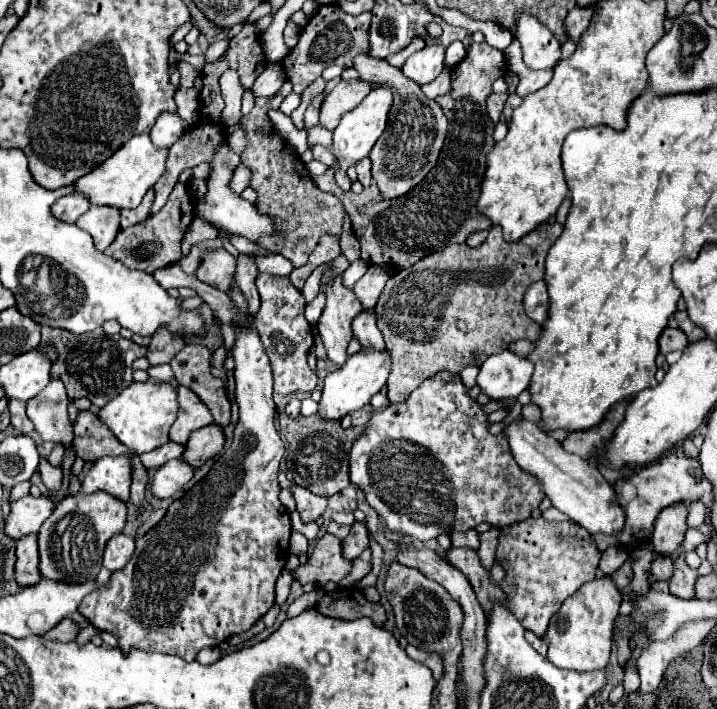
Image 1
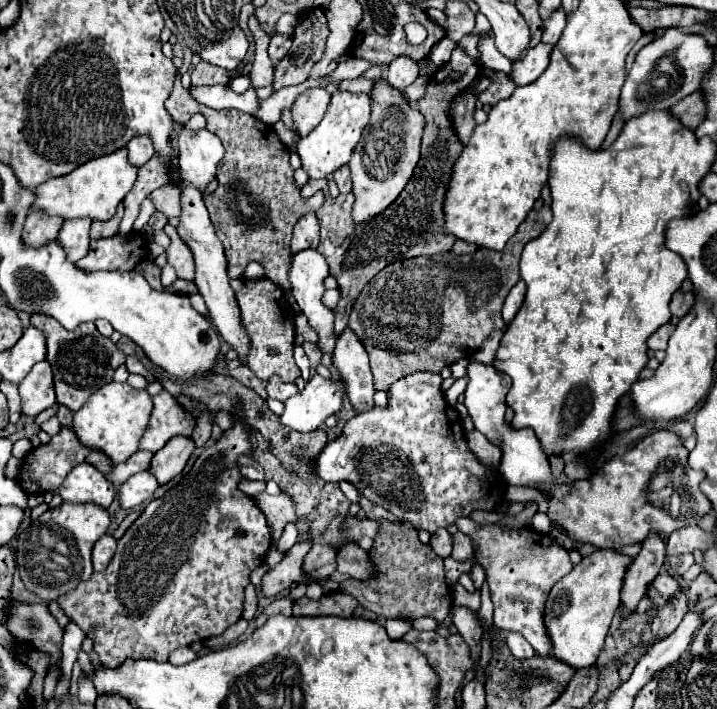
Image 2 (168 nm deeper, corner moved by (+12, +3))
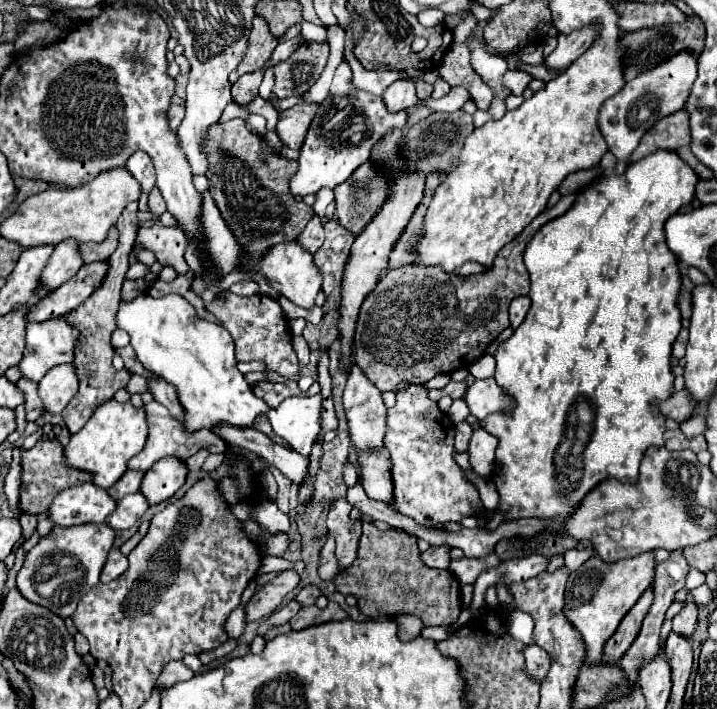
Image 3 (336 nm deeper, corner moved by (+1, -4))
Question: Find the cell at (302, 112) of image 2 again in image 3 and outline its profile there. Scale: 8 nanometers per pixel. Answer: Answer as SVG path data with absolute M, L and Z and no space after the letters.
M299 103L285 111L279 111L279 121L275 125L275 133L279 135L281 143L289 149L301 149L303 137L309 129L311 119L315 117L317 103Z

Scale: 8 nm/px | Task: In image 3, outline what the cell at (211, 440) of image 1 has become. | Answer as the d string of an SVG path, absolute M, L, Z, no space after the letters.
M167 457L163 461L157 461L143 475L139 491L145 495L149 505L157 505L171 499L177 493L177 489L185 483L185 479L187 479L185 463L179 463L179 459Z

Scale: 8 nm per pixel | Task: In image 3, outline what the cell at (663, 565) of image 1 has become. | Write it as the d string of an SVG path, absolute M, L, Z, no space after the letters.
M687 603L685 609L673 617L673 633L679 633L681 637L691 637L697 625L697 605Z

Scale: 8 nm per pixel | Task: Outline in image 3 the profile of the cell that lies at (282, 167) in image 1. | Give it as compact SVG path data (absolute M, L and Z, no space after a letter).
M231 119L225 123L215 123L211 129L207 129L207 161L209 169L205 177L209 179L209 193L215 199L223 219L235 233L241 247L247 251L247 259L253 265L259 261L259 257L275 243L281 241L293 241L299 237L299 233L305 229L309 219L315 215L315 211L305 205L303 201L297 201L289 191L289 179L297 171L297 161L287 161L281 155L271 155L267 163L259 161L259 147L261 137L247 131L243 119Z

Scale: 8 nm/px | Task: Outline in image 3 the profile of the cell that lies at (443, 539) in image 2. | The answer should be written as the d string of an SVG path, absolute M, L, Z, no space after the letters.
M429 547L423 553L423 563L427 567L437 567L437 569L449 569L451 557L449 557L449 547Z

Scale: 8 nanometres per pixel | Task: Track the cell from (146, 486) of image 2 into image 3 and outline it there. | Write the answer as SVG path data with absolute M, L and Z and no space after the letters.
M133 493L131 497L123 497L117 501L117 507L115 511L107 517L107 525L113 529L113 531L125 531L125 529L131 529L139 517L147 511L147 501L143 501L145 497L141 493Z

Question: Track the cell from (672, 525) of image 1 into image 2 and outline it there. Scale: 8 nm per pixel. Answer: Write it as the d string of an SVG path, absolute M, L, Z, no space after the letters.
M650 534L626 570L624 586L622 586L622 606L624 612L630 614L636 610L638 602L644 598L648 584L660 574L666 558L666 542L658 534Z

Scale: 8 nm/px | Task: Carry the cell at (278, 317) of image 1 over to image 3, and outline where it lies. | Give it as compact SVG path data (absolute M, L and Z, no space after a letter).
M223 291L223 295L215 297L211 303L205 303L205 311L213 313L221 321L221 325L231 333L235 341L237 361L261 359L267 363L267 371L279 373L283 377L295 377L299 373L297 355L291 347L289 325L277 301L265 295L241 297L231 291Z

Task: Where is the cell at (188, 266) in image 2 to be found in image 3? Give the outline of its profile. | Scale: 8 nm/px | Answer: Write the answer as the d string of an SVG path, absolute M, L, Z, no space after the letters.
M153 225L149 229L141 227L135 239L135 245L141 245L143 249L153 251L161 265L169 265L177 273L189 271L189 265L183 259L187 241L177 227L163 227L163 225Z

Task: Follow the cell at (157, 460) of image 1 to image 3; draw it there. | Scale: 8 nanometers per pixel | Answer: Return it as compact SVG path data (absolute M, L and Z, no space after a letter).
M127 471L115 485L111 485L111 487L107 489L107 493L109 493L115 501L123 499L123 497L129 495L129 493L137 493L139 487L141 487L141 477L143 477L143 471Z

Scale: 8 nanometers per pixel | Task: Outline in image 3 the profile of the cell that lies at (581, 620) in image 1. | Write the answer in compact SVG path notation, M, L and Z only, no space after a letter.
M653 551L615 563L605 563L597 555L593 555L577 571L569 575L565 591L565 615L583 635L589 661L597 663L601 659L603 643L615 633L625 613L637 603L643 591L653 585L653 579L655 579Z

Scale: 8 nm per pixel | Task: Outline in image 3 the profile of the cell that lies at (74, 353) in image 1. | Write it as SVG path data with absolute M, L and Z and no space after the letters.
M137 203L127 205L127 209L123 209L123 213L119 215L119 221L115 223L115 227L119 229L119 245L117 249L111 253L109 261L107 261L107 277L103 279L103 285L99 289L95 289L95 293L83 301L83 305L79 305L75 311L67 313L67 321L75 327L79 327L81 337L75 345L75 359L73 365L77 369L79 375L79 391L77 395L69 401L69 405L63 409L63 421L69 429L69 433L77 433L79 429L85 427L85 421L91 419L91 415L95 413L95 409L109 401L115 391L123 389L131 377L131 373L127 369L123 371L115 371L111 365L113 359L113 347L111 347L111 333L117 329L115 325L115 309L119 307L119 293L121 293L121 285L125 279L125 273L129 269L129 255L133 251L135 245L135 235L139 229L139 219L137 219Z

